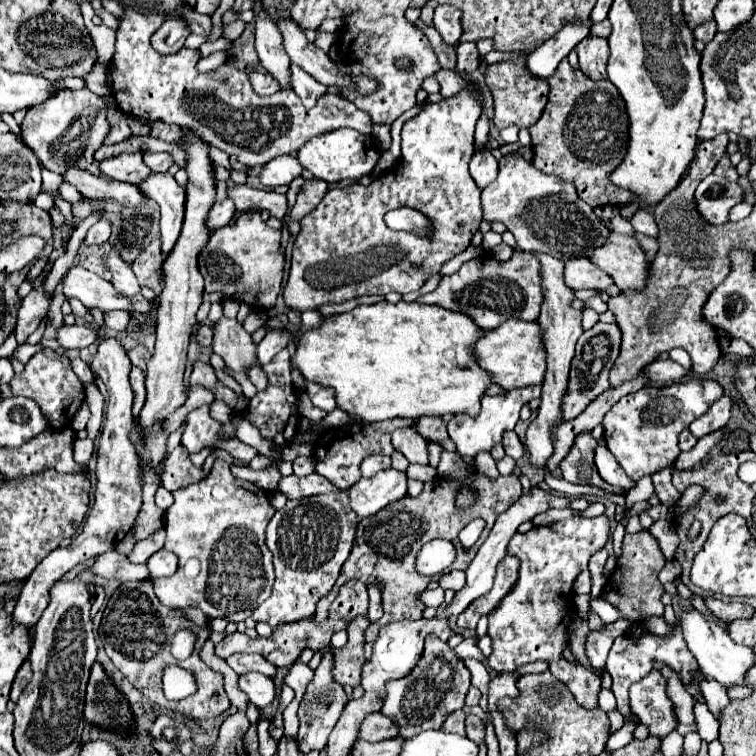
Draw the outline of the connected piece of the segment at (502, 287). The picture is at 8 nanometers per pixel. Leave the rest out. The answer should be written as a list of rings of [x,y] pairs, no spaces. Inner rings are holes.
[[[515,250],[511,260],[507,262],[499,262],[487,254],[481,254],[465,262],[459,268],[459,272],[451,276],[443,276],[437,290],[421,296],[419,302],[437,304],[447,310],[463,312],[471,316],[475,324],[479,324],[479,328],[483,330],[495,330],[509,318],[537,320],[541,304],[543,304],[541,264],[537,256],[529,252],[521,252],[521,250]]]

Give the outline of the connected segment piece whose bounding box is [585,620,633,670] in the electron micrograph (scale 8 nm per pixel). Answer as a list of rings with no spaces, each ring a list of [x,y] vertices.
[[[617,620],[613,624],[605,624],[601,630],[589,630],[587,642],[585,642],[585,650],[587,650],[589,662],[595,668],[605,670],[607,652],[611,650],[615,638],[627,634],[631,630],[631,626],[633,626],[631,620]]]

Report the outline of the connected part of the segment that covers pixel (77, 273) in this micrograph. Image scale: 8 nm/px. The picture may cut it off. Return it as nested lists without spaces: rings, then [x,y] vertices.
[[[73,266],[67,270],[63,278],[63,294],[67,298],[81,300],[87,308],[101,308],[101,310],[137,310],[137,312],[153,312],[153,304],[145,300],[141,294],[127,300],[119,292],[115,292],[113,284],[103,280],[101,276]]]

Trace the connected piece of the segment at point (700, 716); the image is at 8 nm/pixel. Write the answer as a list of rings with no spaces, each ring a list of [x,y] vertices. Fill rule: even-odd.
[[[695,702],[695,720],[697,720],[697,732],[703,740],[711,742],[719,734],[719,722],[713,718],[705,702]]]

